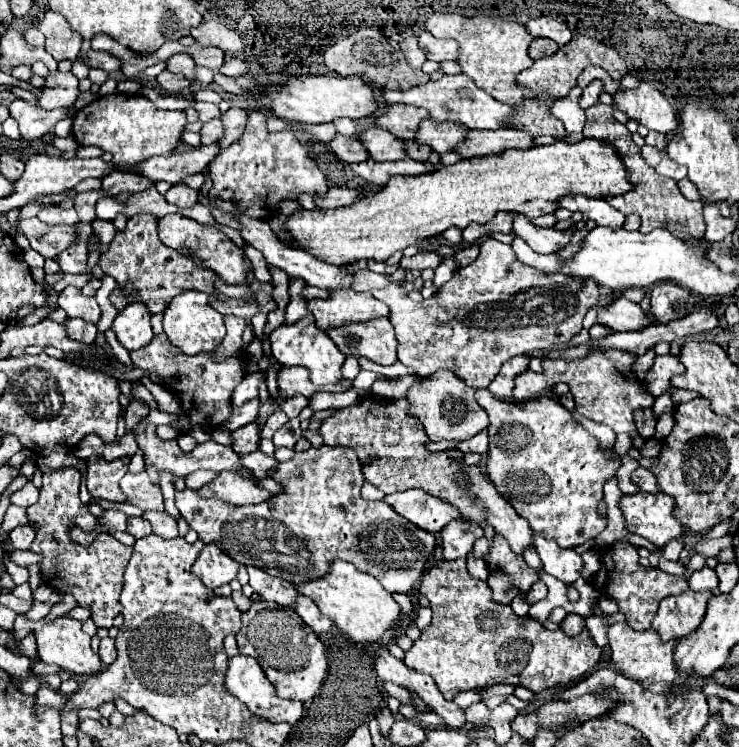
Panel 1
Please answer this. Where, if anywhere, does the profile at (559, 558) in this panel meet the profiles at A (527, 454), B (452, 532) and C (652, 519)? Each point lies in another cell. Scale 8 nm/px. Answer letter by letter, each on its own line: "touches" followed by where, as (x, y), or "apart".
A: touches (552, 539)
B: apart
C: apart

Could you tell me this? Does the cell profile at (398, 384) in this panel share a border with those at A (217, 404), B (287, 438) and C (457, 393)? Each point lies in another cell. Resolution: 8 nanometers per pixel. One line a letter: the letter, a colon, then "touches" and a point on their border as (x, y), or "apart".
A: apart
B: apart
C: touches (411, 387)

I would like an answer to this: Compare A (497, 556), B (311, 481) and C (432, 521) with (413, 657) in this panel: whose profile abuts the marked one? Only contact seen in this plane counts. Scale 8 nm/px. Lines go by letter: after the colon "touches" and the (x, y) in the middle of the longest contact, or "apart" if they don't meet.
A: touches (492, 595)
B: touches (421, 577)
C: apart

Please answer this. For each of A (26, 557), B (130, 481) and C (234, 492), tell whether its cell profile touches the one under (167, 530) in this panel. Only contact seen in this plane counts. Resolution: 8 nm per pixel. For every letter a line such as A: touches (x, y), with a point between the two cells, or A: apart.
A: apart
B: touches (154, 510)
C: apart

